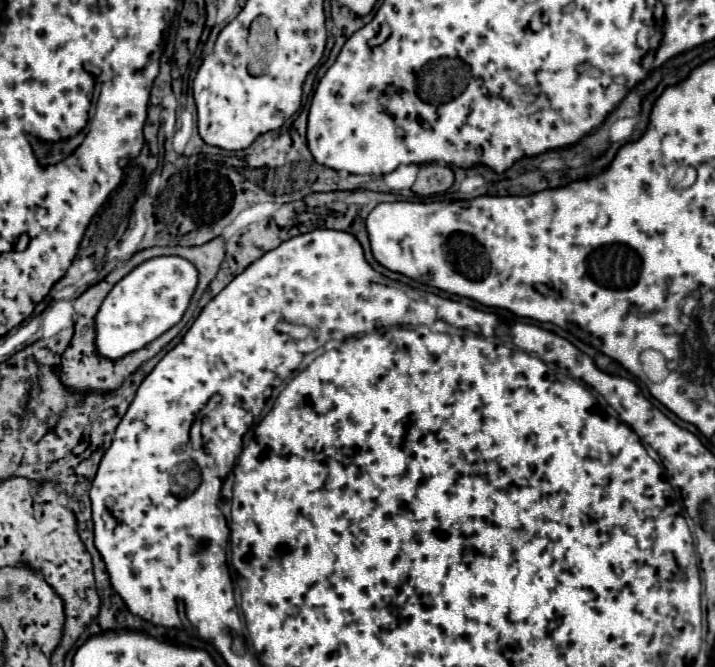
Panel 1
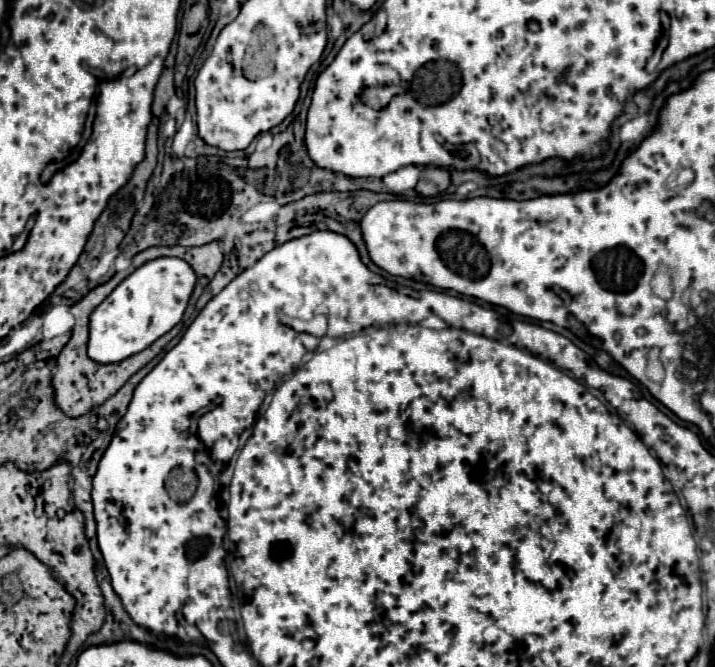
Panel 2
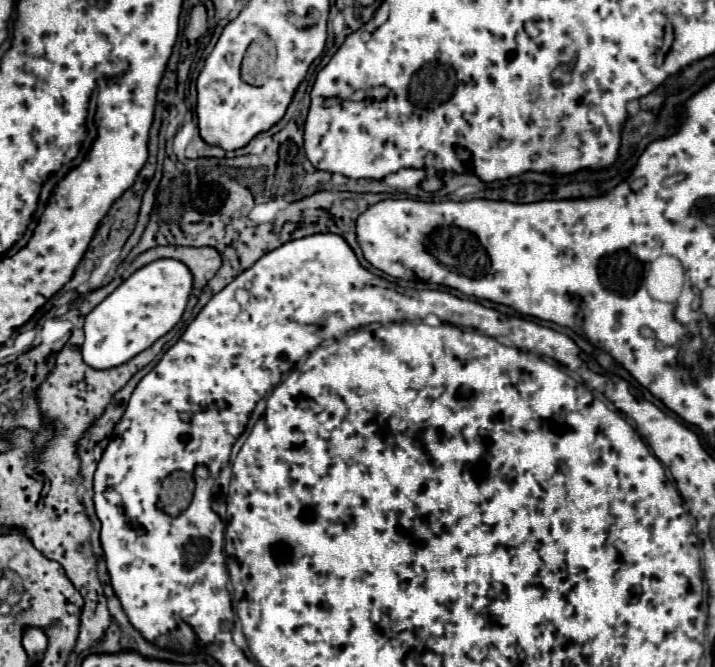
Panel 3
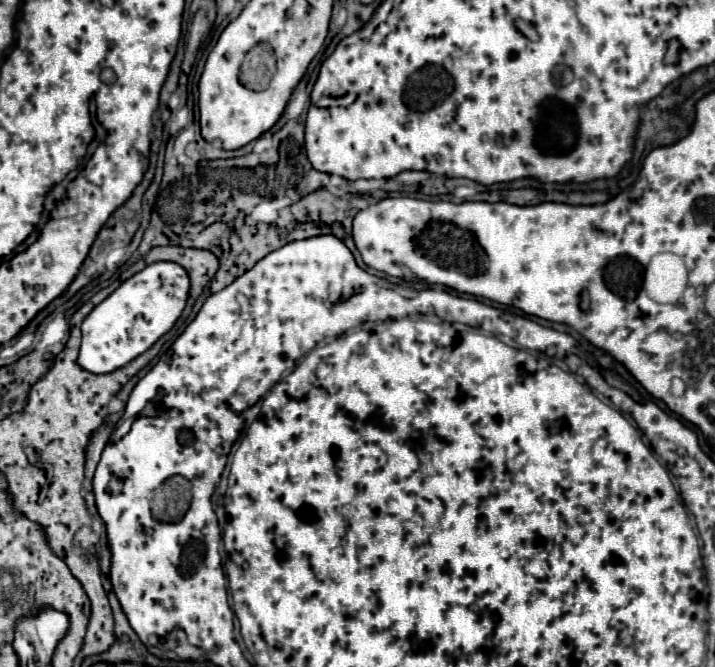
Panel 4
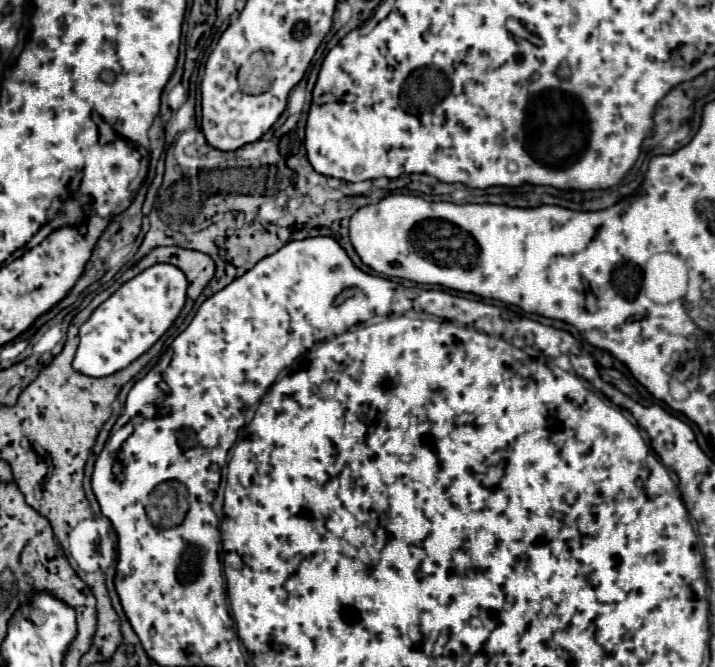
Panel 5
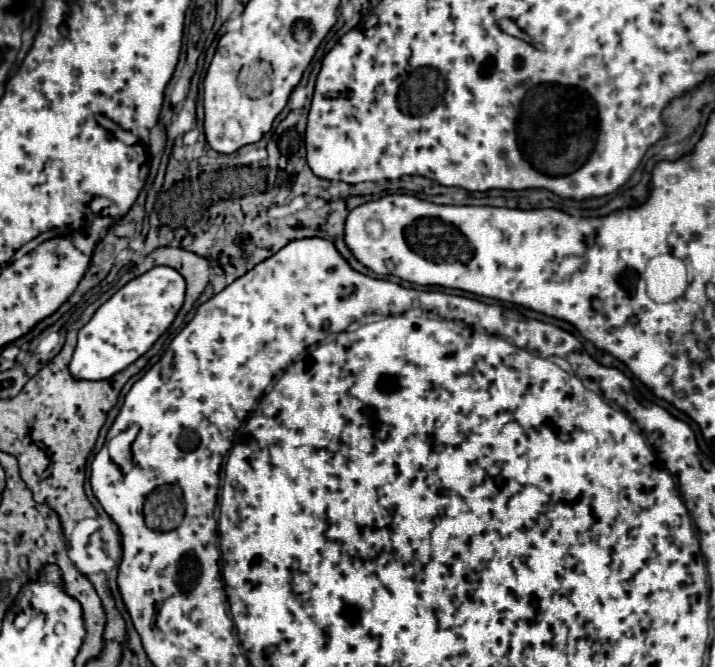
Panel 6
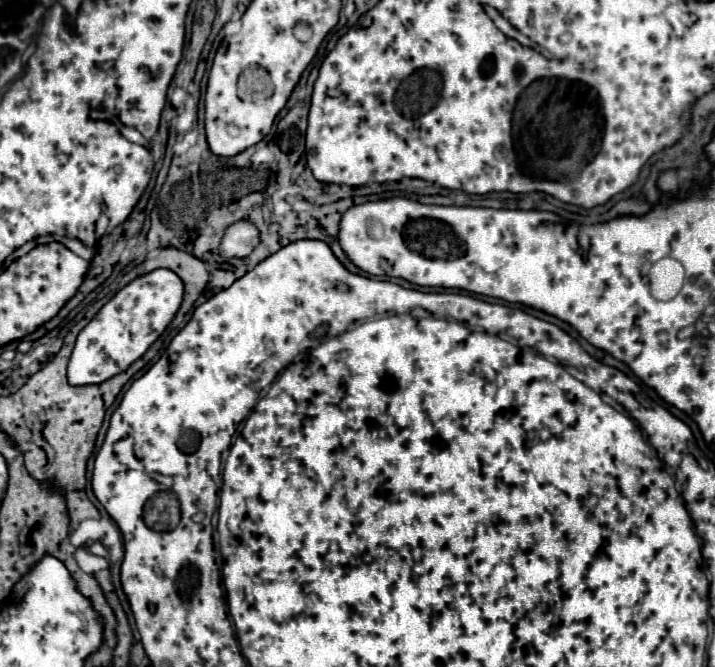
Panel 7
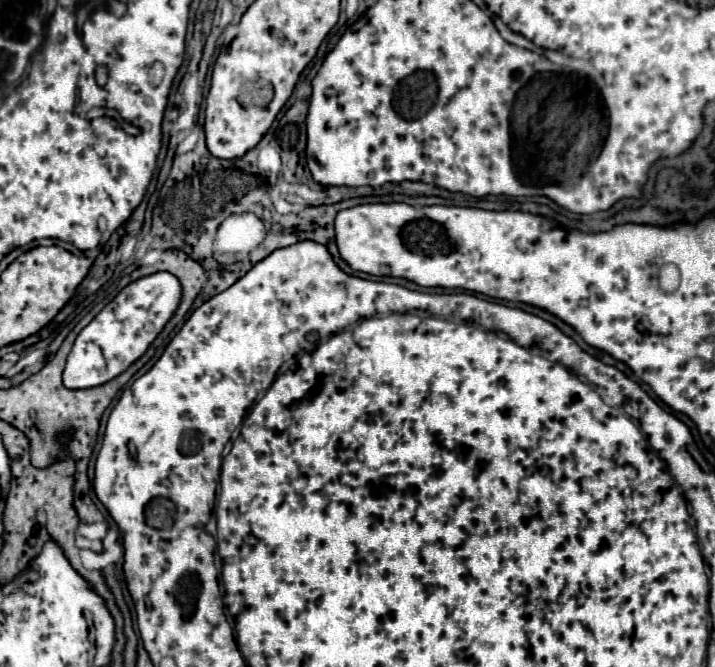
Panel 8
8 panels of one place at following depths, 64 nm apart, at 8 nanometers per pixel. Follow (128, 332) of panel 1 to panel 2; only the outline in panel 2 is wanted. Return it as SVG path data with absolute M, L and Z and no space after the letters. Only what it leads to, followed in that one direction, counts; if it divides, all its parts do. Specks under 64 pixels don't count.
M156 258L136 268L92 312L88 356L100 364L112 364L148 348L182 320L194 284L192 266L180 258Z

